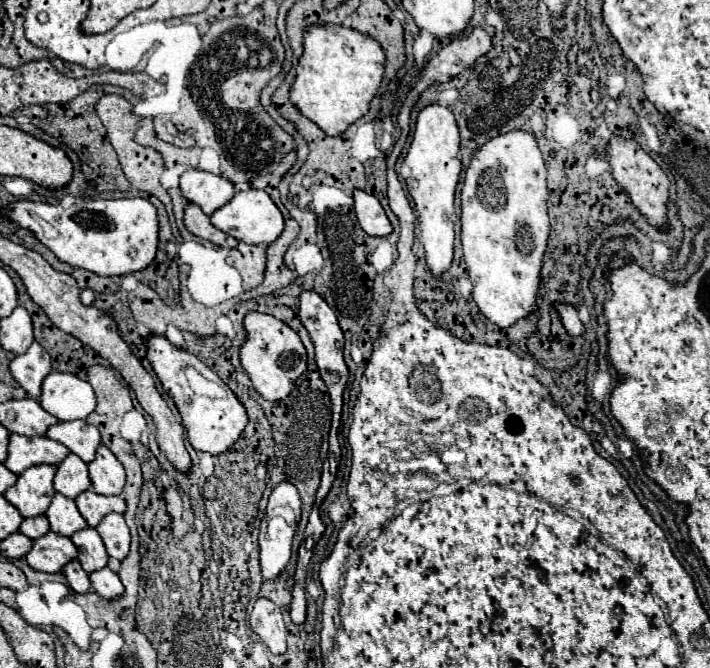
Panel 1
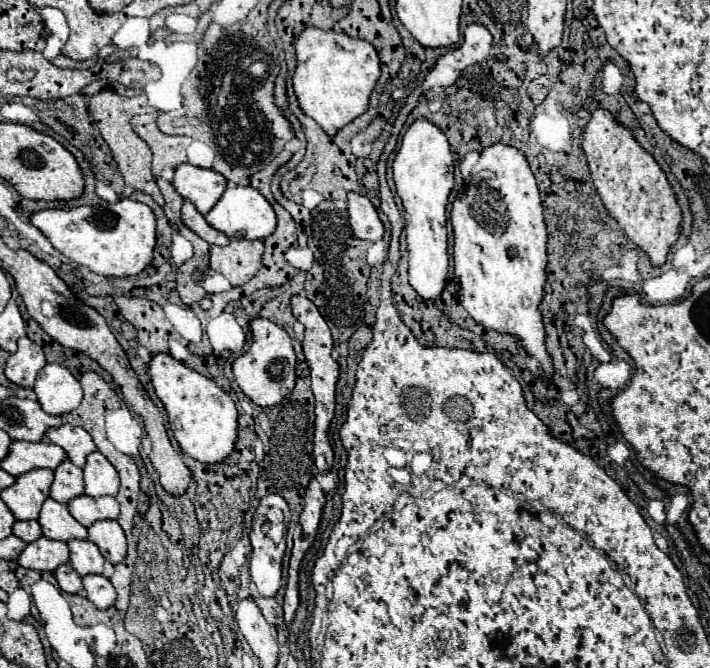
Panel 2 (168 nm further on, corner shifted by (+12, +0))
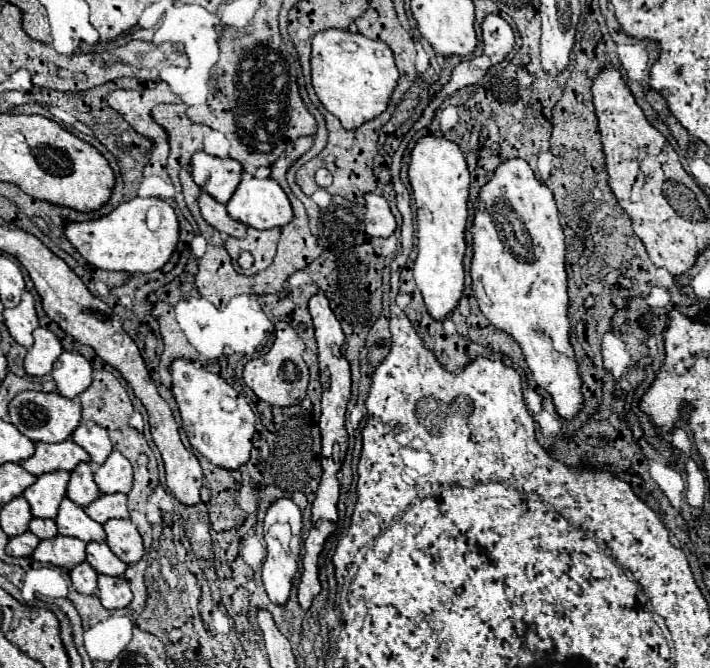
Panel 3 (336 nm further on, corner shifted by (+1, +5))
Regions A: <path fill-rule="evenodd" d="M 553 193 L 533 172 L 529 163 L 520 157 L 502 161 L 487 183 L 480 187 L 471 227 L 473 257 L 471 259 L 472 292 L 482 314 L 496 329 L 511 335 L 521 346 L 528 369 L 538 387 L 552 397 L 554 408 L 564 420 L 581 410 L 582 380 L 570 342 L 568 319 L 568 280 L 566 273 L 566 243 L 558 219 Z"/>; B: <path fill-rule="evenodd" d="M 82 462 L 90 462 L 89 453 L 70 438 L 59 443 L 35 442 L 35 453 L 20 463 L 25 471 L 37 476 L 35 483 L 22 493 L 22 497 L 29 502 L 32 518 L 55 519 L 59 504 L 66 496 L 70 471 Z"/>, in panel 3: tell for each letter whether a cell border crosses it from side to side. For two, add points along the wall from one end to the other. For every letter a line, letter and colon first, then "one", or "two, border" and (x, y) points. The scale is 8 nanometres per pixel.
A: one
B: two, border (69, 472), (62, 469), (50, 470), (37, 476)

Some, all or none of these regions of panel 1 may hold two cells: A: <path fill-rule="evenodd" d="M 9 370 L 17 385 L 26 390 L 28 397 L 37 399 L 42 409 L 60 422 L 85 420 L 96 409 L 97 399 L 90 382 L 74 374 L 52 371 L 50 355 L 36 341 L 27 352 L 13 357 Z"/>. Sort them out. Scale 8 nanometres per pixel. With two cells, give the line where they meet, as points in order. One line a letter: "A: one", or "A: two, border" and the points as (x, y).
A: two, border (52, 371), (41, 382), (38, 399)

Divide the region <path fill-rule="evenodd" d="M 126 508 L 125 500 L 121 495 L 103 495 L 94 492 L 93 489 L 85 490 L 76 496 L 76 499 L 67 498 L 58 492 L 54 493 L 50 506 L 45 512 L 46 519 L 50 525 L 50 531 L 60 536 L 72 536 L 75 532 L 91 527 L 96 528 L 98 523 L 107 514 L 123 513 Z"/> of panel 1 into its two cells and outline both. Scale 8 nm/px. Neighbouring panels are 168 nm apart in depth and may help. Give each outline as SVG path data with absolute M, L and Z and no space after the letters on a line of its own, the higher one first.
M93 489L78 494L75 504L85 523L94 529L107 514L111 514L111 512L123 513L126 508L123 496L98 494Z
M58 492L54 493L50 506L45 512L50 531L60 536L72 536L75 532L89 527L78 511L75 499L67 498Z

